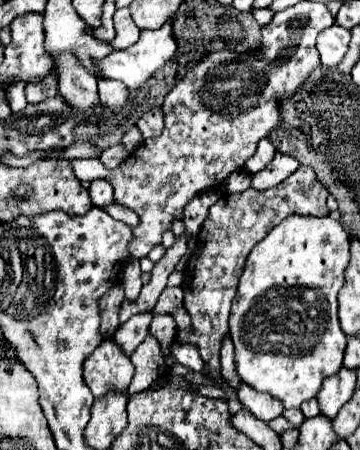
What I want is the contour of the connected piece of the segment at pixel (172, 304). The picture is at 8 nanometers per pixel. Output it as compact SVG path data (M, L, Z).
M166 287L152 309L154 315L172 315L180 329L190 329L190 317L182 309L182 287Z

